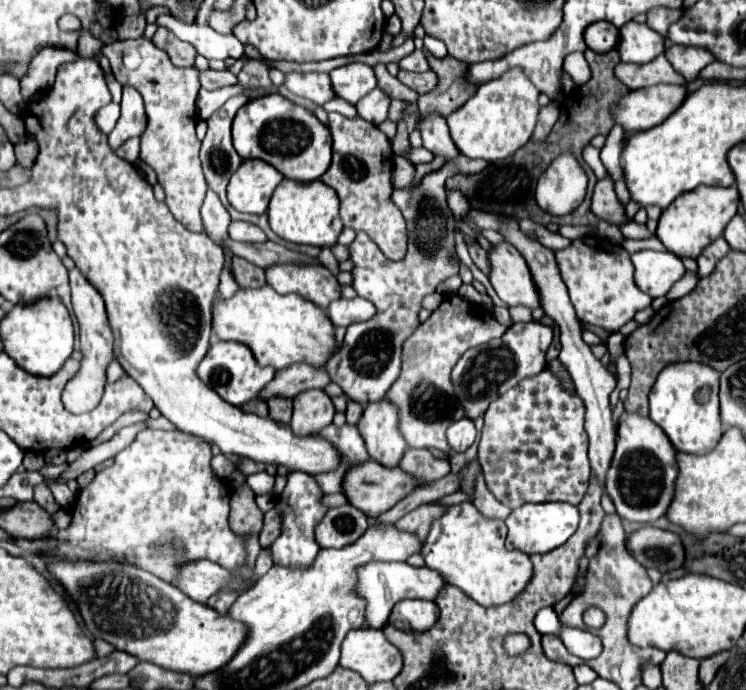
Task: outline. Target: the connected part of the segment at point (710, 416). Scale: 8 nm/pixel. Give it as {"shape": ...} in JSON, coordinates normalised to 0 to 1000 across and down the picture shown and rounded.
{"shape":[[[903,525],[885,542],[871,568],[871,606],[893,626],[901,646],[920,658],[949,658],[965,638],[971,620],[962,591],[965,539],[941,525]]]}

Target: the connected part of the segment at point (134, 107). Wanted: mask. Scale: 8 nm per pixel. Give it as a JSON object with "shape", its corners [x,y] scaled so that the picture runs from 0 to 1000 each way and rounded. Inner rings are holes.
{"shape":[[[166,128],[166,157],[155,177],[155,186],[145,197],[145,209],[150,217],[158,217],[172,200],[190,197],[196,188],[196,162],[190,151],[190,139],[180,133],[180,128]]]}

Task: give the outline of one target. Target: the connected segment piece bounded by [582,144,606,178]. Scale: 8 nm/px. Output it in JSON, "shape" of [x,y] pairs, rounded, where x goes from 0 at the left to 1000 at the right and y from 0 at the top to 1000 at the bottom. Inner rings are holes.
{"shape":[[[786,209],[786,217],[780,217],[780,226],[783,226],[783,235],[796,246],[796,252],[802,258],[810,258],[812,255],[812,243],[804,235],[804,217],[802,214],[796,214],[794,209]]]}

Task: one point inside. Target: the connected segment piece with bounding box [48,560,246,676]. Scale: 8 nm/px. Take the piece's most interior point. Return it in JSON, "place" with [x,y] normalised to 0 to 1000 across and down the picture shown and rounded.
{"place":[162,874]}

